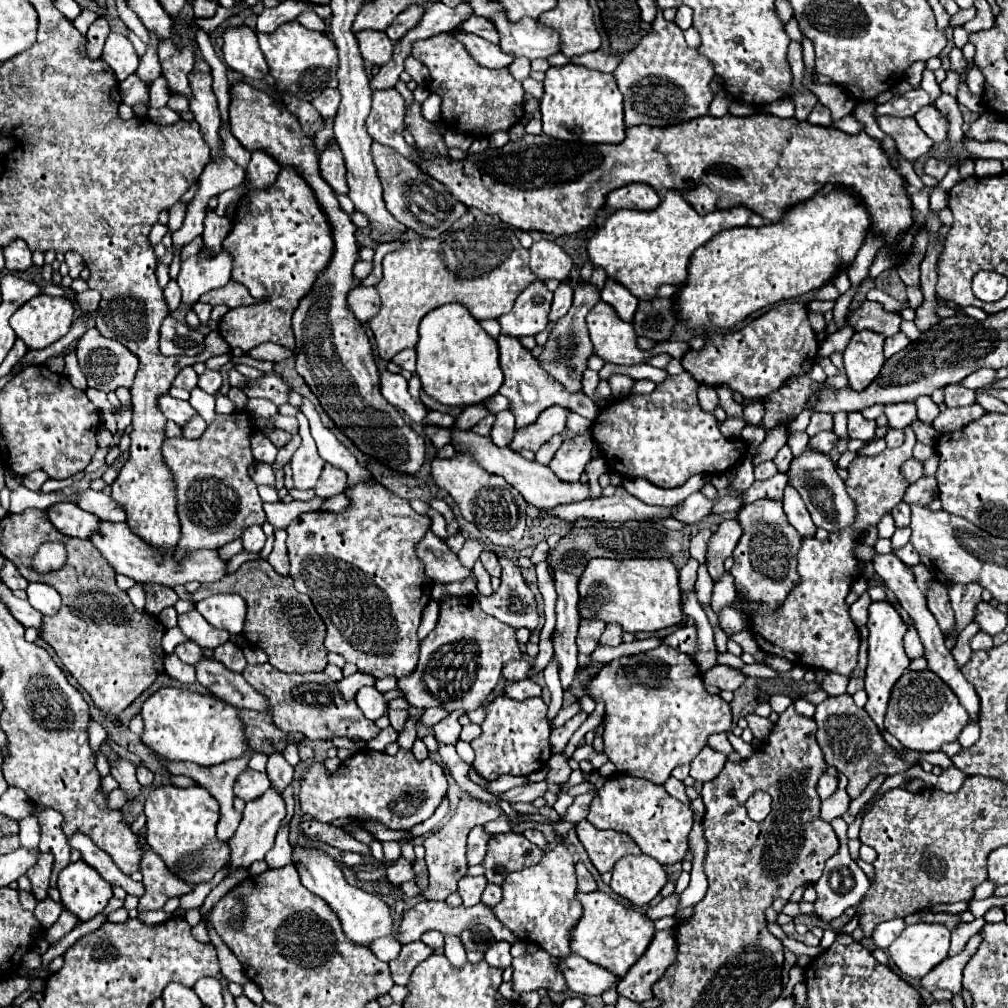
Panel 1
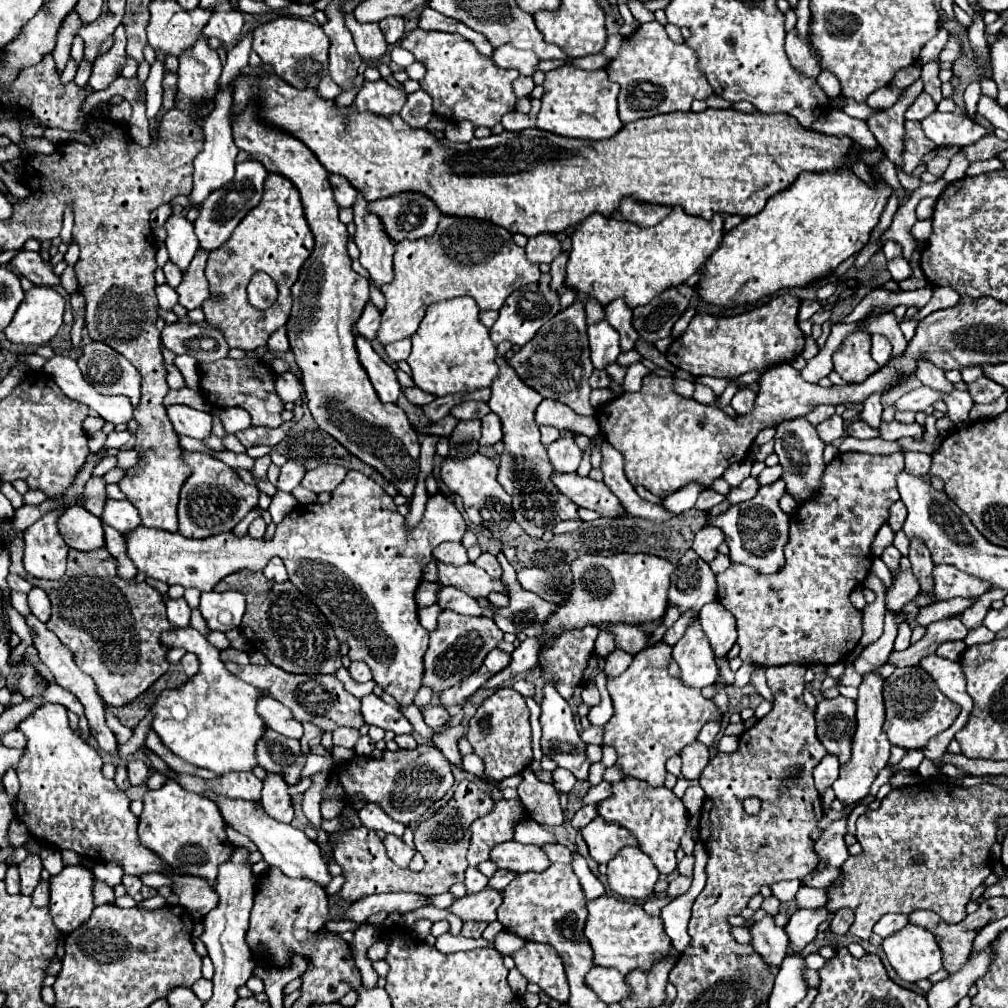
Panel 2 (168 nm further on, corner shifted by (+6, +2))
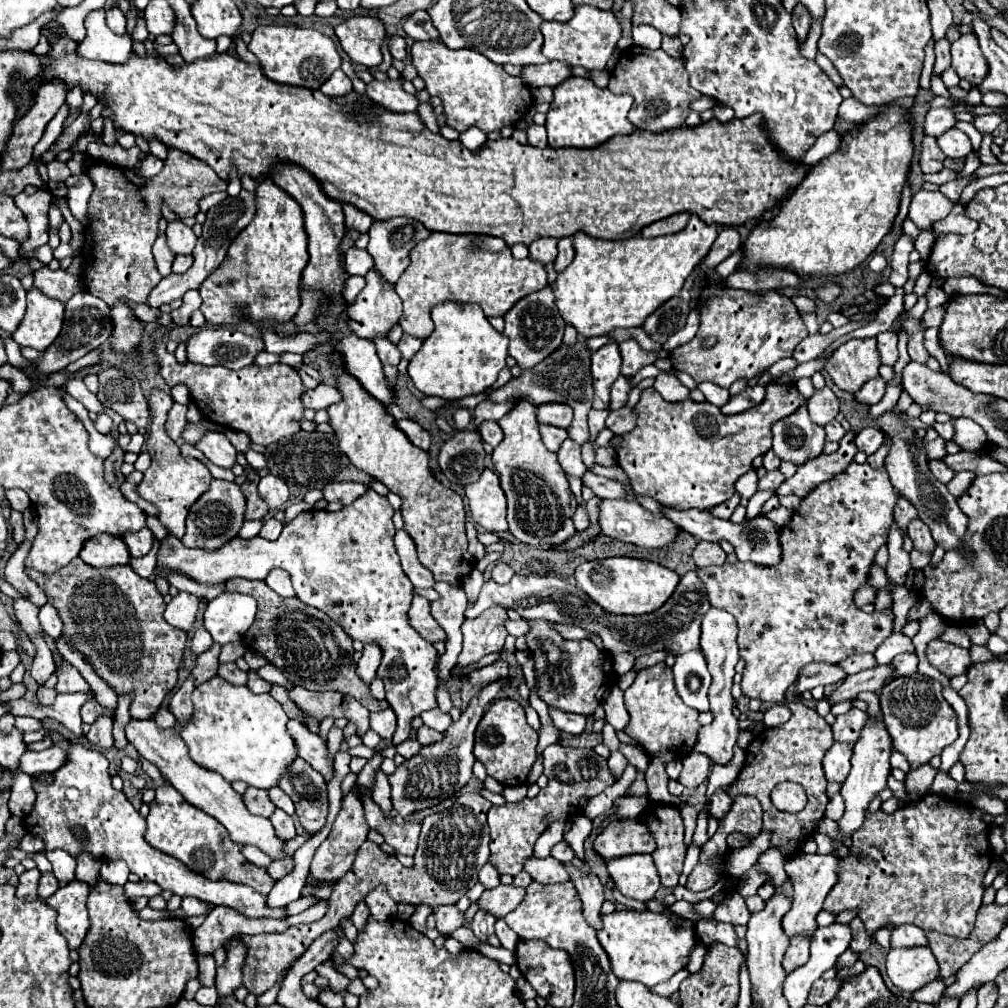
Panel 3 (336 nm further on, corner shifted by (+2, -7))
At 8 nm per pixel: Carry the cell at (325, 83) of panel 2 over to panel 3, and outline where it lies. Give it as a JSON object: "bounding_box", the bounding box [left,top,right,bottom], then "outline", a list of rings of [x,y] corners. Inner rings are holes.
{"bounding_box":[321,69,353,97],"outline":[[[337,69],[331,79],[321,87],[321,91],[329,97],[341,97],[341,95],[347,95],[353,91],[353,85],[351,85],[351,79],[341,71]]]}

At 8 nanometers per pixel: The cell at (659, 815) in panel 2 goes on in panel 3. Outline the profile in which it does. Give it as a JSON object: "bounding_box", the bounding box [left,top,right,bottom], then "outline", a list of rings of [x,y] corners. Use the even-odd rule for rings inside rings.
{"bounding_box":[637,801,687,887],"outline":[[[649,801],[637,819],[647,825],[649,833],[657,843],[657,849],[653,851],[653,861],[659,871],[661,885],[675,887],[679,883],[687,851],[683,843],[685,825],[679,807]]]}

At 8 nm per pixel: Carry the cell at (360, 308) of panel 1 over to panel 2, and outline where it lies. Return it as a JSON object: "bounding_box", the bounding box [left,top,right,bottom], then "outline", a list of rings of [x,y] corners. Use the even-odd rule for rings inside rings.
{"bounding_box":[357,302,381,340],"outline":[[[367,302],[361,318],[357,320],[357,330],[367,340],[375,340],[377,338],[377,330],[379,330],[379,322],[381,322],[381,312],[375,308],[375,304]]]}

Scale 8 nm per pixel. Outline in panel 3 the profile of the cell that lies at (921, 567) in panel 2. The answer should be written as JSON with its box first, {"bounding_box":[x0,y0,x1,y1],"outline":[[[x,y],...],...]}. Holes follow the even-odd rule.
{"bounding_box":[907,519,935,555],"outline":[[[915,519],[913,523],[909,523],[907,527],[907,535],[911,537],[913,541],[913,547],[921,553],[927,553],[931,555],[935,551],[935,543],[933,543],[933,537],[929,535],[929,529],[925,527],[925,523],[921,523],[919,519]]]}

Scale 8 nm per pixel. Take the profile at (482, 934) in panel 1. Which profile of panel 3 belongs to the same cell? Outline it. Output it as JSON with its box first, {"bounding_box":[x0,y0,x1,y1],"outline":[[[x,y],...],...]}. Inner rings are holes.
{"bounding_box":[471,911,495,941],"outline":[[[477,911],[477,915],[473,917],[473,923],[471,923],[471,929],[473,929],[477,939],[487,941],[489,935],[493,933],[493,925],[495,925],[495,919],[491,915],[485,915],[483,911]]]}

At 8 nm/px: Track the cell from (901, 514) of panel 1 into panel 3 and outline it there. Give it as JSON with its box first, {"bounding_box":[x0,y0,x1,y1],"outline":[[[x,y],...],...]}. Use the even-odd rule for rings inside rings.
{"bounding_box":[895,497,917,533],"outline":[[[899,497],[897,505],[895,505],[895,523],[897,523],[897,527],[905,533],[905,531],[907,531],[907,525],[909,525],[915,517],[917,517],[915,507],[911,507],[907,499]]]}

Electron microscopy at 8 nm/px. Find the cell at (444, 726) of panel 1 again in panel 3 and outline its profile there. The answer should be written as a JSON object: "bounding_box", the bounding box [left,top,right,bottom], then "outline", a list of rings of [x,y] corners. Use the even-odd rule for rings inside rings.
{"bounding_box":[421,709,451,731],"outline":[[[429,709],[429,711],[423,711],[421,713],[421,719],[427,727],[435,729],[435,731],[447,731],[449,725],[451,725],[451,717],[439,709]]]}

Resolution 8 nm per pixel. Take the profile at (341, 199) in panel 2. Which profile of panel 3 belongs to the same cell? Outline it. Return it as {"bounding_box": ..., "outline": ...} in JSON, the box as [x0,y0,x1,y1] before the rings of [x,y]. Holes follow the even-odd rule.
{"bounding_box":[343,203,373,233],"outline":[[[343,203],[343,213],[345,213],[345,225],[349,229],[357,229],[359,233],[367,233],[373,219],[369,215],[365,215],[361,209],[349,205],[349,203]]]}

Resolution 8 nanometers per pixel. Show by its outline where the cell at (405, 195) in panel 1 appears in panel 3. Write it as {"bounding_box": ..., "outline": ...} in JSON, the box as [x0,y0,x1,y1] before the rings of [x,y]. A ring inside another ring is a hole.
{"bounding_box":[367,217,429,283],"outline":[[[409,217],[373,221],[367,251],[375,259],[375,269],[381,271],[389,283],[395,283],[409,265],[409,251],[429,235],[423,223]]]}

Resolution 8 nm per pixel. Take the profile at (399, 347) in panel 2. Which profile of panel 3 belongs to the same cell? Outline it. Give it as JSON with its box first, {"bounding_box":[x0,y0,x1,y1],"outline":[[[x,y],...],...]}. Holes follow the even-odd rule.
{"bounding_box":[397,335,423,361],"outline":[[[403,335],[403,337],[401,337],[401,341],[397,343],[397,347],[399,347],[399,351],[401,351],[403,359],[407,359],[407,361],[409,361],[409,359],[419,351],[421,343],[423,343],[423,339],[417,339],[417,337],[413,337],[413,335]]]}

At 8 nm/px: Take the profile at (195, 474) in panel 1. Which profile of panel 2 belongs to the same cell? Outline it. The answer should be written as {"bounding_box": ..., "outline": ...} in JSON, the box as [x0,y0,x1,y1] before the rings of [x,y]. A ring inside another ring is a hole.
{"bounding_box":[179,450,259,538],"outline":[[[183,450],[185,462],[193,468],[193,474],[181,488],[179,500],[179,532],[185,538],[209,538],[221,532],[233,530],[257,504],[259,490],[245,484],[233,468],[199,452]]]}

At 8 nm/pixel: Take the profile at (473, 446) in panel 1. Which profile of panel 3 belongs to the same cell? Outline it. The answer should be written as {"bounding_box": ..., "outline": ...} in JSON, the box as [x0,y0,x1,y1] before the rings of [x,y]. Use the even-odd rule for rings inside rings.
{"bounding_box":[599,499,677,547],"outline":[[[601,499],[601,503],[599,503],[599,525],[601,525],[603,535],[625,541],[625,543],[633,543],[639,547],[665,547],[675,539],[675,533],[677,533],[677,525],[673,525],[667,517],[651,515],[637,501],[627,501],[627,499],[621,499],[621,501]]]}

